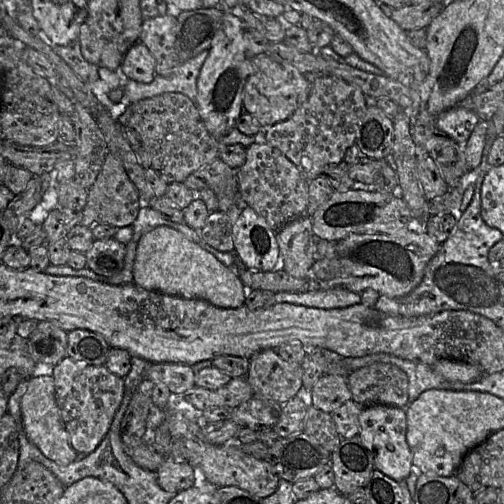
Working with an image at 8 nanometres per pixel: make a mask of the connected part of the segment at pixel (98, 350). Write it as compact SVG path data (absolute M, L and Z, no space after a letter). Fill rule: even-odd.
M86 329L67 332L67 357L77 363L104 365L110 349L101 334Z

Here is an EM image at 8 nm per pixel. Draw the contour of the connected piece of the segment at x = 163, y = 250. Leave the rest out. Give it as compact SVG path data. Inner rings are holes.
M157 226L140 238L133 265L133 283L170 296L202 299L220 308L241 307L248 290L233 268L225 266L181 232L168 226Z

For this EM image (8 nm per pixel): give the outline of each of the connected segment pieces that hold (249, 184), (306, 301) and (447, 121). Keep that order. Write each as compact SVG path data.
M266 142L248 146L245 163L237 169L237 178L242 199L263 216L274 231L306 214L309 181L278 148Z
M320 288L312 292L277 292L275 302L321 309L346 308L361 303L360 293L344 288Z
M454 106L438 115L435 126L459 146L464 146L479 121L476 112L461 106Z

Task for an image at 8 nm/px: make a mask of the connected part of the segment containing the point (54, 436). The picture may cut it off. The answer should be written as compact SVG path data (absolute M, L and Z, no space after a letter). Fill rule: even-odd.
M44 374L28 379L27 390L21 398L21 414L28 439L45 457L61 465L75 461L78 452L72 447L70 436L62 421L52 375Z

